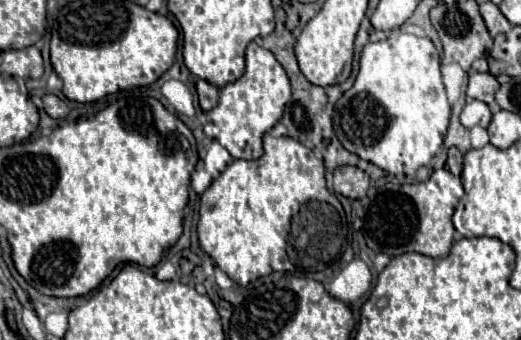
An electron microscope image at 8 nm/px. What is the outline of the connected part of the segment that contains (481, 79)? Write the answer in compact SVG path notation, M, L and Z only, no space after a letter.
M470 72L470 82L468 82L466 94L470 98L476 98L476 100L482 100L482 102L490 104L492 110L498 110L496 100L494 100L498 88L500 88L500 84L498 84L496 76L482 74L482 72Z

